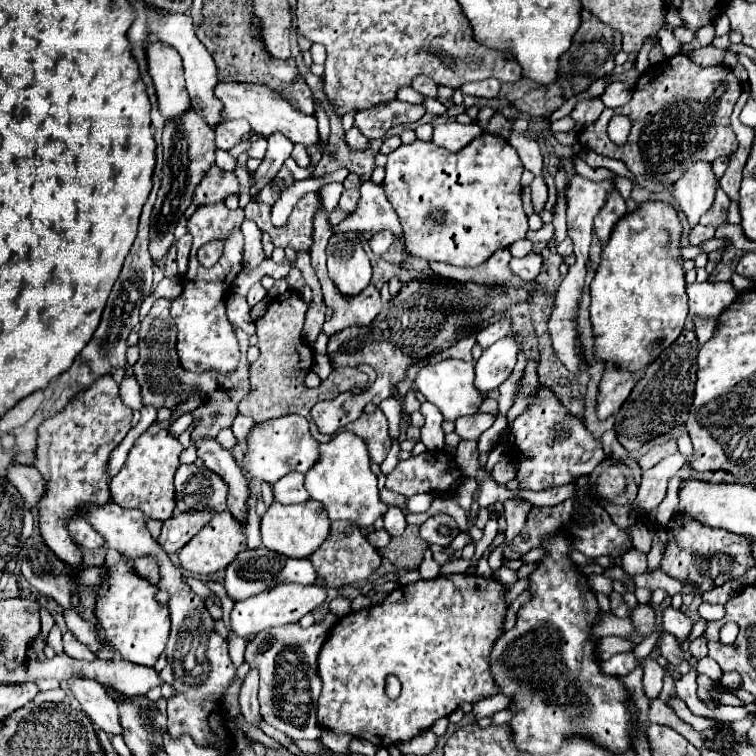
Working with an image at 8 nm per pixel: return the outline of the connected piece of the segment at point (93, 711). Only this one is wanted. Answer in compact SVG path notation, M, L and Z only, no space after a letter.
M71 675L71 679L67 679L67 685L83 711L93 719L97 729L103 729L107 735L121 733L115 701L103 691L99 683L81 675Z

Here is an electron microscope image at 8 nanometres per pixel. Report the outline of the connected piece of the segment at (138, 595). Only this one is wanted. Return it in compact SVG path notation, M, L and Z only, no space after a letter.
M121 559L115 567L109 567L109 569L113 571L111 573L111 587L99 591L99 623L103 627L103 633L107 635L107 641L121 653L121 657L125 661L153 667L155 661L159 659L159 655L163 653L165 645L167 645L167 637L169 637L169 611L167 611L165 605L157 603L157 599L155 599L157 587L151 585L151 583L143 583L143 579L139 579L127 567L127 559Z

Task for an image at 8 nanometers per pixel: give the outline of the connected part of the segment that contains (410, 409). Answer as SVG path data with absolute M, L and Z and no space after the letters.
M413 381L409 391L407 392L407 397L405 397L405 411L411 415L411 413L415 413L415 411L419 411L419 401L417 401L416 397L417 386Z

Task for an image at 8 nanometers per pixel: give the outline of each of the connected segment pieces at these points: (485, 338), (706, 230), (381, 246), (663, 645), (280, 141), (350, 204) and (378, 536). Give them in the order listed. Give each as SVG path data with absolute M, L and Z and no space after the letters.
M503 317L503 319L499 319L497 323L491 323L491 325L487 325L485 329L481 329L481 331L477 333L477 343L479 343L483 349L487 349L489 345L493 345L495 341L507 337L509 333L511 333L511 317Z
M695 225L689 233L689 241L691 241L691 245L699 245L699 243L711 239L713 233L715 233L715 229L711 225Z
M381 231L381 233L375 233L373 237L371 237L371 241L369 241L369 247L371 247L371 251L375 253L375 255L383 255L387 249L389 249L389 245L393 243L395 239L393 239L393 235L389 233L389 231Z
M659 631L659 639L657 639L657 647L661 651L661 655L675 667L679 667L683 663L683 653L679 649L679 641L665 631Z
M271 135L267 137L267 141L269 141L269 149L259 169L253 173L253 183L257 189L263 189L275 179L275 175L279 173L281 165L285 163L285 159L291 155L291 149L293 149L293 143L283 135Z
M343 189L341 199L339 199L339 207L341 207L343 211L351 213L351 211L355 209L357 201L359 201L359 189Z
M381 529L381 531L373 531L373 533L369 533L369 543L375 547L375 549L383 549L383 547L387 547L389 545L389 535L387 535L387 531L385 529Z

